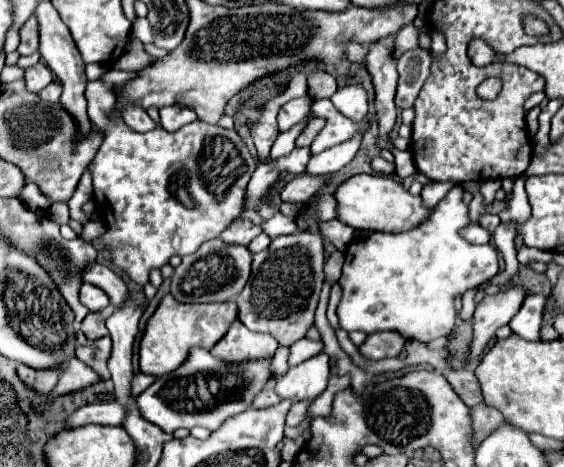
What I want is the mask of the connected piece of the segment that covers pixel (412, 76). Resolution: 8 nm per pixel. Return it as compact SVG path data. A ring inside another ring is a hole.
M412 49L406 51L400 59L398 59L398 91L396 91L396 105L400 109L412 107L416 101L418 91L422 89L424 81L430 75L430 51L426 49Z

